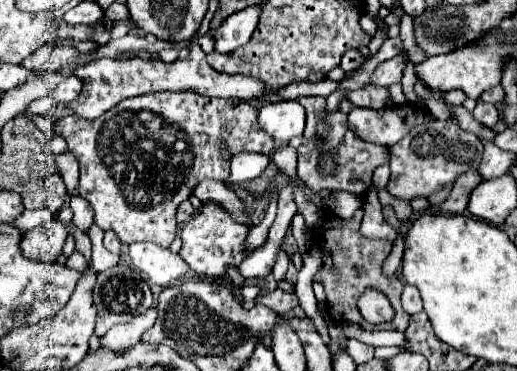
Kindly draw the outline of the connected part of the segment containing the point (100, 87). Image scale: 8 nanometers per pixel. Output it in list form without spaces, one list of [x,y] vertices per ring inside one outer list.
[[[192,41],[192,53],[184,61],[164,63],[164,61],[146,61],[140,57],[134,59],[98,59],[94,63],[88,63],[84,67],[78,67],[74,71],[82,81],[84,89],[78,95],[76,101],[72,101],[68,107],[72,113],[84,117],[84,119],[96,119],[104,111],[112,109],[116,103],[128,97],[144,95],[144,93],[156,93],[156,91],[182,91],[192,89],[200,95],[208,97],[238,97],[238,99],[252,99],[266,93],[262,81],[246,77],[246,75],[224,75],[208,67],[204,51],[198,47],[196,41]]]

